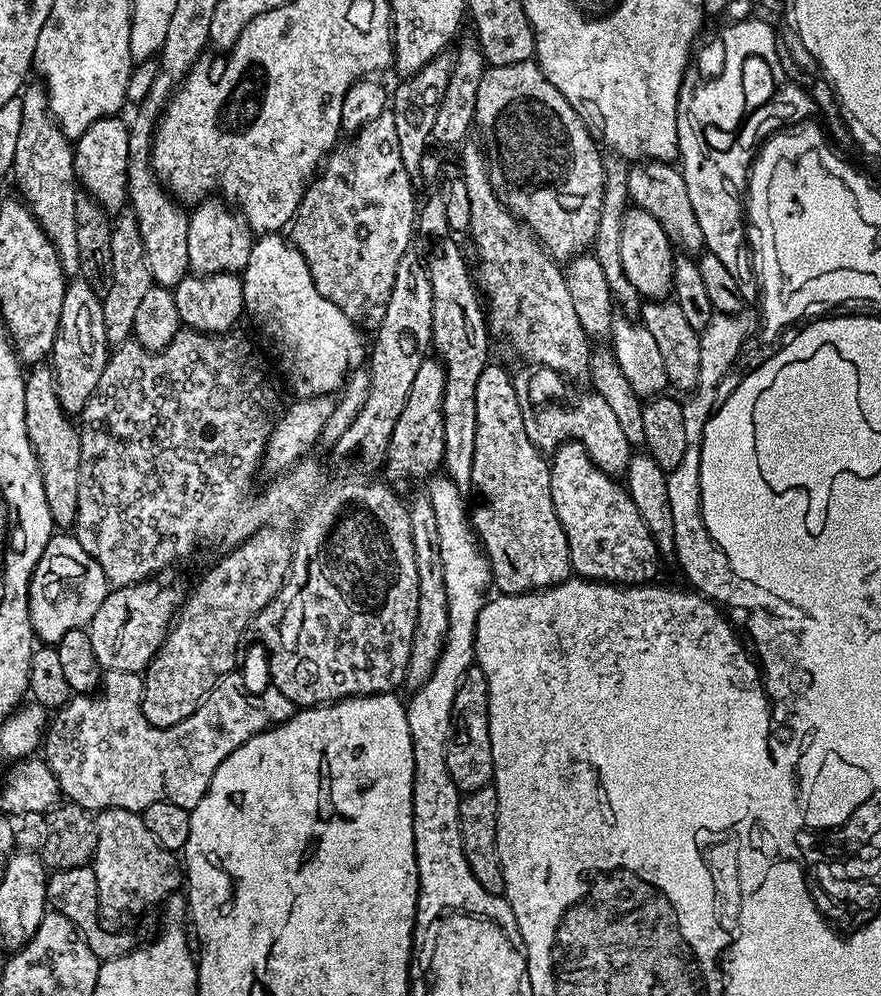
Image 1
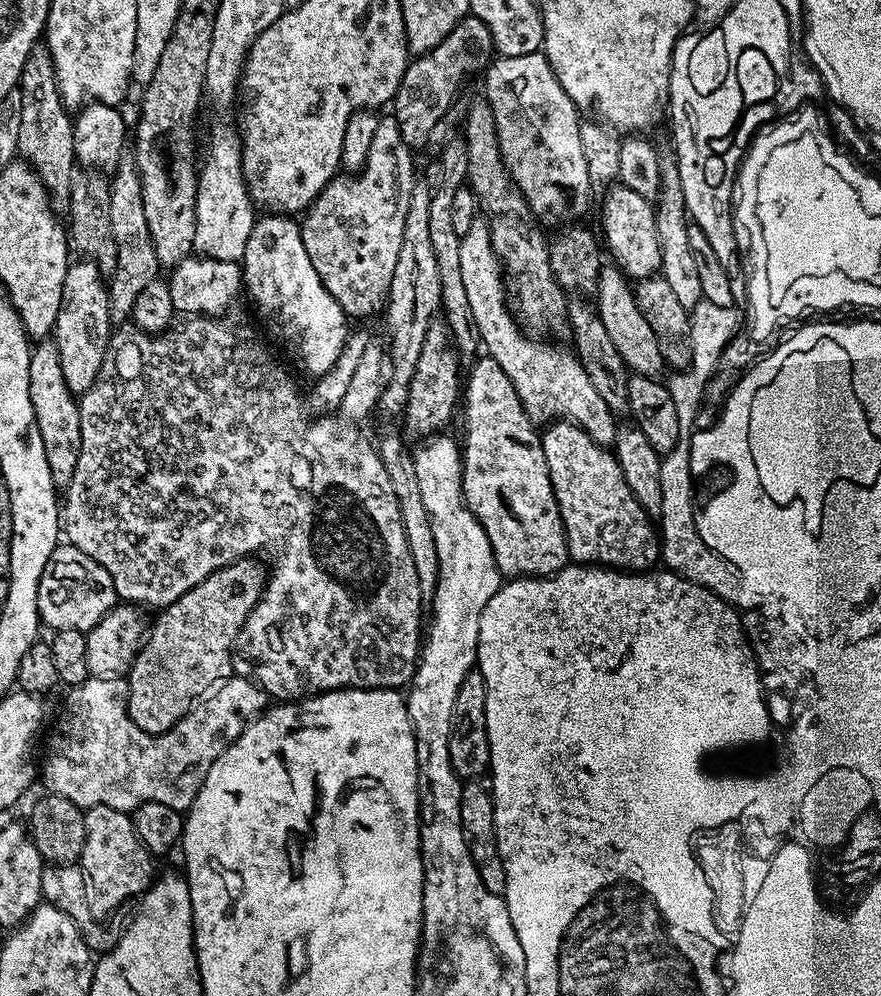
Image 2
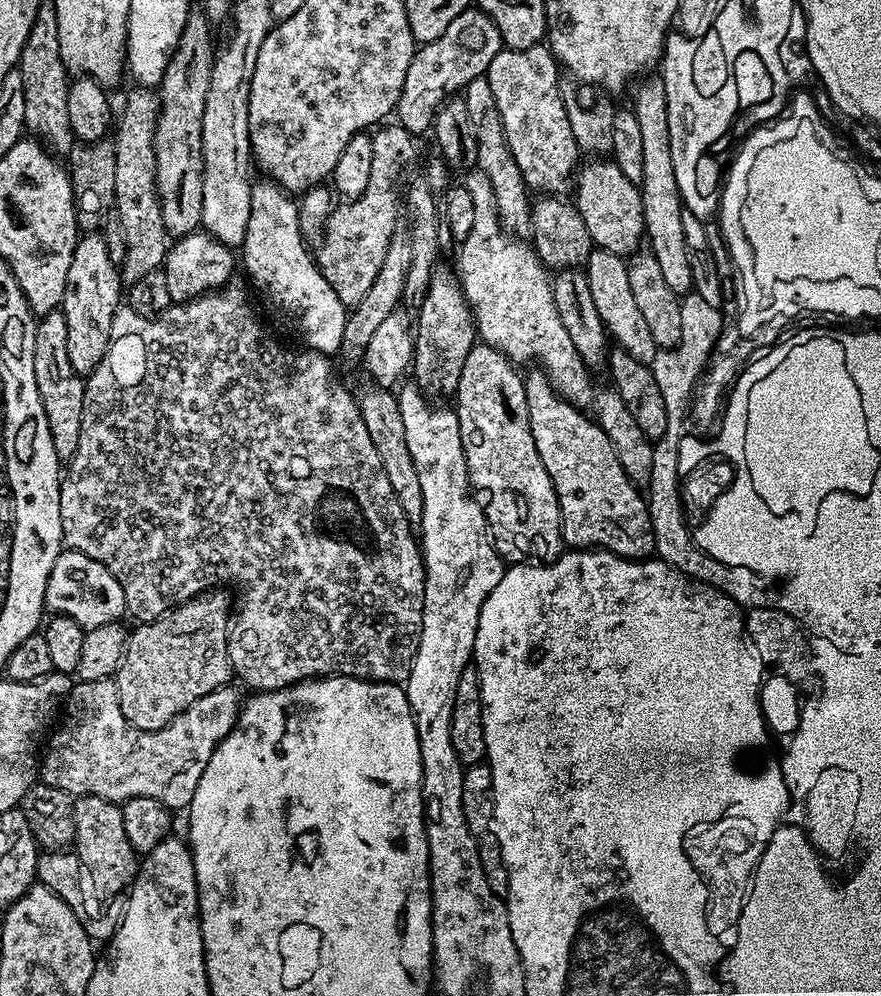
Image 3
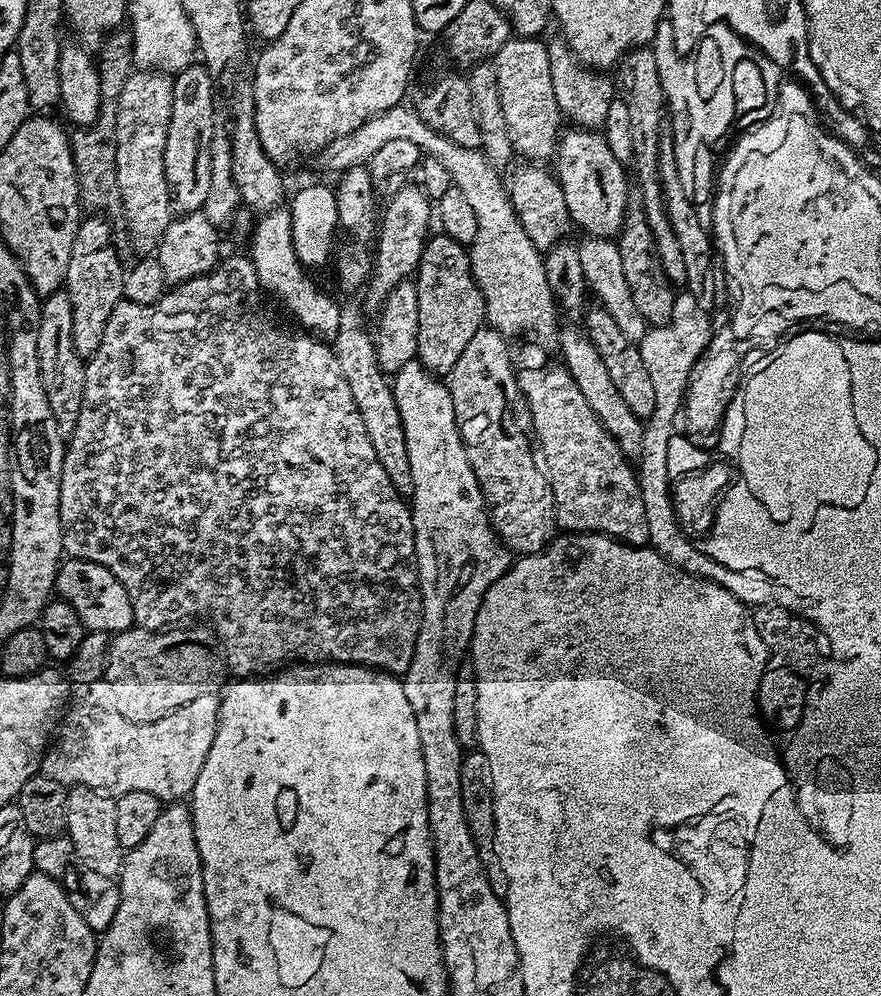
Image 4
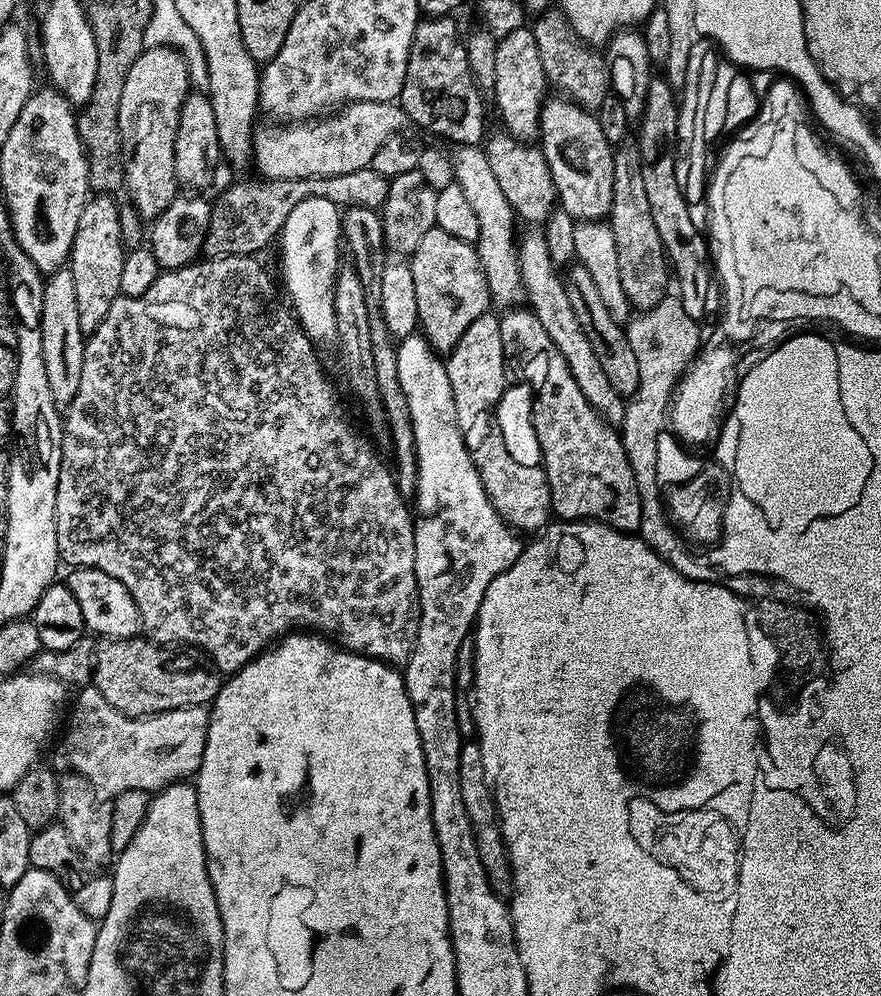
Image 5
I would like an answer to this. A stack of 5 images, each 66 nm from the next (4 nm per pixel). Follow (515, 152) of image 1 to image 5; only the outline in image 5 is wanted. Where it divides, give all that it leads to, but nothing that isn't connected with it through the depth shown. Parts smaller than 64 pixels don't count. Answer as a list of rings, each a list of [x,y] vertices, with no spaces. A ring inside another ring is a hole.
[[[531,27],[514,30],[514,34],[499,37],[496,45],[494,86],[491,95],[496,95],[496,108],[504,119],[503,126],[517,140],[532,142],[540,134],[540,111],[546,99],[544,88],[549,87],[542,70],[542,58],[538,58],[538,42],[534,42]]]

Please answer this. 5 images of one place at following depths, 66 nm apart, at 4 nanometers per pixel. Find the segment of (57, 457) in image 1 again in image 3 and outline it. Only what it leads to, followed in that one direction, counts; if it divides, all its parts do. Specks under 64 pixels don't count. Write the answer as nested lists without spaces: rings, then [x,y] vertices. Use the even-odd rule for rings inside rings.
[[[63,311],[48,312],[39,317],[34,338],[34,382],[38,382],[42,410],[46,410],[50,438],[54,440],[54,454],[58,454],[61,462],[67,462],[78,450],[78,438],[82,434],[86,380],[81,373],[74,370],[74,366],[70,366],[70,357],[66,351],[66,318]]]

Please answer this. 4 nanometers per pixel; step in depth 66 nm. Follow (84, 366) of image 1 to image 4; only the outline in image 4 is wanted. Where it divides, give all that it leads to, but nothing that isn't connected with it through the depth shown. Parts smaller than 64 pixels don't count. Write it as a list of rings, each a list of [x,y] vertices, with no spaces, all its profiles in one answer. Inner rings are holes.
[[[99,214],[81,219],[78,234],[74,234],[74,246],[70,250],[70,266],[66,270],[63,287],[74,310],[74,350],[85,358],[92,356],[102,346],[102,334],[106,334],[106,322],[114,306],[124,295],[125,265],[112,241],[112,226]]]

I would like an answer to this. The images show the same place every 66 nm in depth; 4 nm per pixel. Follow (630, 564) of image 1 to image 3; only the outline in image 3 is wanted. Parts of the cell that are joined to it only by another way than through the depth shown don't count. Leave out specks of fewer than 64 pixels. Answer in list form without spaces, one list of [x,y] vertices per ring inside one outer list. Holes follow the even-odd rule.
[[[534,368],[527,372],[523,381],[528,421],[534,435],[538,458],[542,458],[542,466],[546,466],[546,474],[550,474],[550,482],[556,491],[563,543],[572,550],[599,548],[605,552],[613,552],[616,556],[625,556],[628,560],[649,559],[655,553],[656,547],[654,526],[650,526],[648,502],[641,489],[632,483],[626,476],[626,471],[622,470],[609,438],[598,422],[590,416],[584,416],[586,414],[581,409],[557,395],[543,369]]]

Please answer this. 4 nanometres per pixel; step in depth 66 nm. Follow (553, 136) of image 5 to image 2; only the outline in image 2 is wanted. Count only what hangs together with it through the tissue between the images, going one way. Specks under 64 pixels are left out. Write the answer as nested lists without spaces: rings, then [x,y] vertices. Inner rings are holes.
[[[612,186],[607,189],[608,197],[604,200],[604,236],[606,252],[612,255],[611,260],[625,276],[633,281],[644,280],[660,272],[662,251],[659,249],[658,227],[655,225],[656,210],[653,201],[634,194],[634,190],[623,186]]]

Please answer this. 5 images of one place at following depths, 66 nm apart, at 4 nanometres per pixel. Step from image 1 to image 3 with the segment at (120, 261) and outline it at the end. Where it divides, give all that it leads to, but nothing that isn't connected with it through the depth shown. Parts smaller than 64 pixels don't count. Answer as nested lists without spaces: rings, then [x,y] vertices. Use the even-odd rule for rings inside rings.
[[[136,86],[133,89],[124,100],[124,109],[121,112],[119,109],[118,123],[114,128],[114,218],[124,236],[124,262],[119,269],[123,283],[128,286],[138,282],[138,278],[157,271],[170,247],[170,237],[162,222],[160,199],[156,193],[154,130],[160,113],[160,98],[151,88]]]

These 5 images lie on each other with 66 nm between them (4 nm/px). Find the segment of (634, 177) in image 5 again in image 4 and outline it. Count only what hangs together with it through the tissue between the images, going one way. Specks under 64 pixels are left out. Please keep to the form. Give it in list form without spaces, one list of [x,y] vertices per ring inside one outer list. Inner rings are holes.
[[[629,199],[624,225],[618,233],[618,243],[626,283],[630,285],[630,294],[634,297],[642,318],[652,326],[665,324],[674,310],[677,289],[673,287],[670,278],[662,268],[661,259],[658,258],[658,246],[655,245],[655,236],[647,225],[646,214],[641,208],[639,199]]]

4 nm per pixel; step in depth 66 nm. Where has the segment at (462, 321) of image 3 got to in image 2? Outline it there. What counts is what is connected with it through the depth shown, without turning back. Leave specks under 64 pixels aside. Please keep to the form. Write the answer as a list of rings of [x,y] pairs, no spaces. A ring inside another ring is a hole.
[[[443,319],[432,321],[426,332],[422,354],[419,355],[417,369],[410,380],[408,403],[404,406],[402,420],[408,427],[407,435],[427,438],[443,433],[444,428],[452,420],[452,411],[457,411],[458,399],[462,388],[462,368],[460,372],[461,357],[452,343],[452,334]]]

